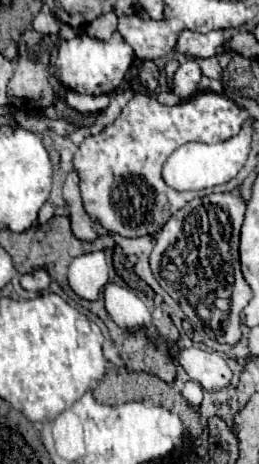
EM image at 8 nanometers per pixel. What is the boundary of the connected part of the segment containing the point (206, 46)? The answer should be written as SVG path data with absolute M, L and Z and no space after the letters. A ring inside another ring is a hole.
M183 30L177 38L177 52L191 58L213 58L229 52L223 30L211 30L205 34Z

